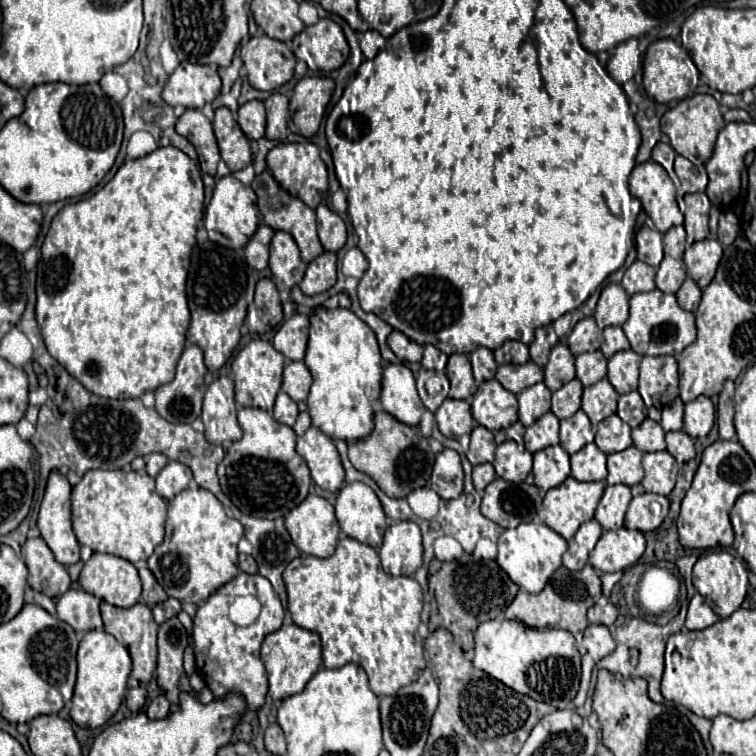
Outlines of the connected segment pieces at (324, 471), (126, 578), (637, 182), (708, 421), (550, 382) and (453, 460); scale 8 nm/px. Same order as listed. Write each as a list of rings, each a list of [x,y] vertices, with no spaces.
[[[310,427],[302,437],[298,437],[296,451],[304,457],[310,467],[312,479],[318,487],[336,493],[344,481],[344,469],[340,455],[328,435],[318,427]]]
[[[94,553],[84,563],[78,581],[86,593],[122,609],[136,605],[142,593],[142,581],[136,567],[108,553]]]
[[[652,155],[630,173],[630,193],[640,199],[642,209],[648,213],[660,233],[684,223],[684,215],[678,206],[685,204],[680,180],[677,175],[676,179],[672,179],[670,173],[652,159]]]
[[[700,395],[698,399],[686,403],[686,411],[684,411],[684,431],[698,439],[698,437],[706,437],[710,433],[710,429],[714,427],[716,421],[716,409],[714,403]]]
[[[558,343],[550,353],[548,365],[544,367],[544,383],[550,391],[558,391],[562,385],[572,381],[574,377],[576,377],[574,355],[570,353],[566,343]]]
[[[444,449],[436,455],[436,463],[430,477],[430,487],[442,499],[456,499],[464,489],[464,471],[460,455],[454,449]]]

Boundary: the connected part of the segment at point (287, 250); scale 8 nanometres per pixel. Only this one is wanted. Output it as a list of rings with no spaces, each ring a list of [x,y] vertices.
[[[276,231],[270,241],[270,271],[280,291],[290,291],[294,285],[298,285],[306,271],[298,245],[286,231]]]

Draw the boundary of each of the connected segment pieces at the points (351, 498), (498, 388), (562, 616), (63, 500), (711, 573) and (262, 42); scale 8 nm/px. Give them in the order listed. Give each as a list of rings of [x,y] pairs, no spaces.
[[[348,483],[338,491],[336,519],[348,537],[370,547],[382,545],[386,517],[380,499],[366,483]]]
[[[496,379],[484,381],[472,399],[474,419],[490,429],[506,429],[518,421],[518,401],[516,395],[506,391]]]
[[[586,565],[580,571],[570,571],[566,567],[560,567],[540,593],[530,595],[526,591],[518,591],[516,599],[506,609],[506,619],[516,619],[534,629],[552,627],[552,629],[566,629],[570,633],[582,633],[588,627],[586,611],[592,605],[596,605],[600,597],[602,597],[602,585],[592,565]]]
[[[52,471],[38,513],[42,539],[54,553],[54,559],[62,565],[74,565],[80,561],[80,545],[70,521],[70,489],[66,475]]]
[[[727,550],[707,551],[694,565],[692,575],[696,591],[712,605],[714,613],[718,613],[722,619],[730,617],[744,601],[746,589],[748,589],[748,571],[742,563],[742,559],[730,555]]]
[[[266,35],[252,37],[246,45],[242,45],[240,53],[250,85],[260,91],[274,91],[288,83],[294,75],[296,57],[282,41]]]

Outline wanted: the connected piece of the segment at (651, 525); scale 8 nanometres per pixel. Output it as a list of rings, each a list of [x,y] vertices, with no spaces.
[[[656,493],[636,495],[628,507],[624,527],[638,529],[642,533],[654,531],[668,515],[668,507],[670,503],[664,495],[656,495]]]

